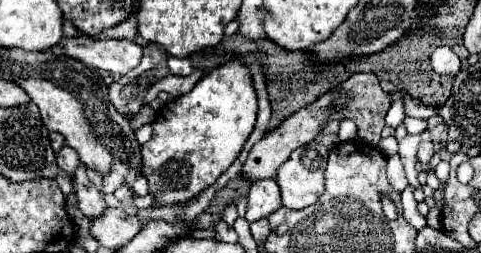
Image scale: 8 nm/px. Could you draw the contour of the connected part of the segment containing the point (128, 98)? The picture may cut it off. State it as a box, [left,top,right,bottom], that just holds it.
[109,51,167,117]

